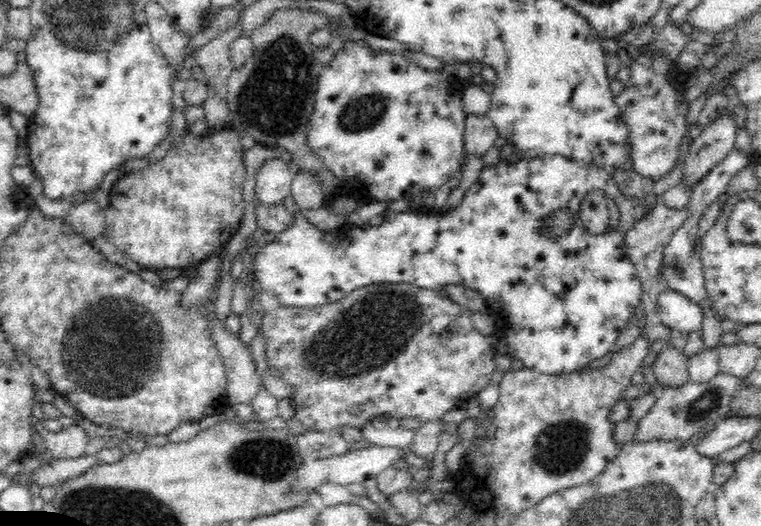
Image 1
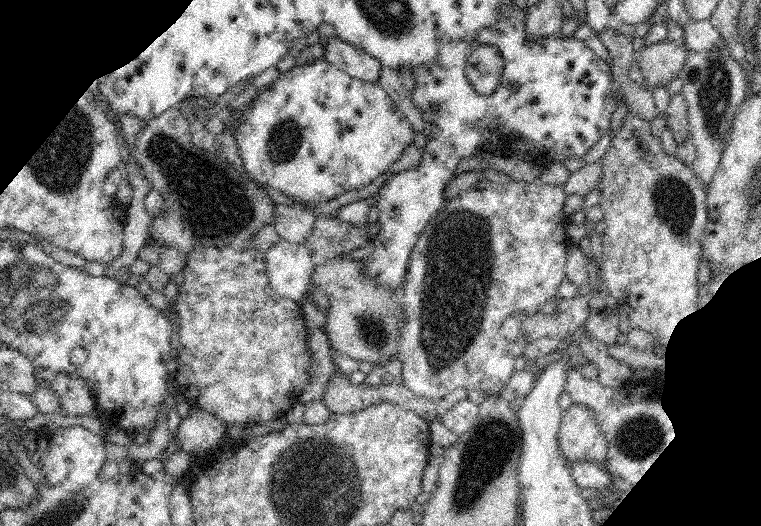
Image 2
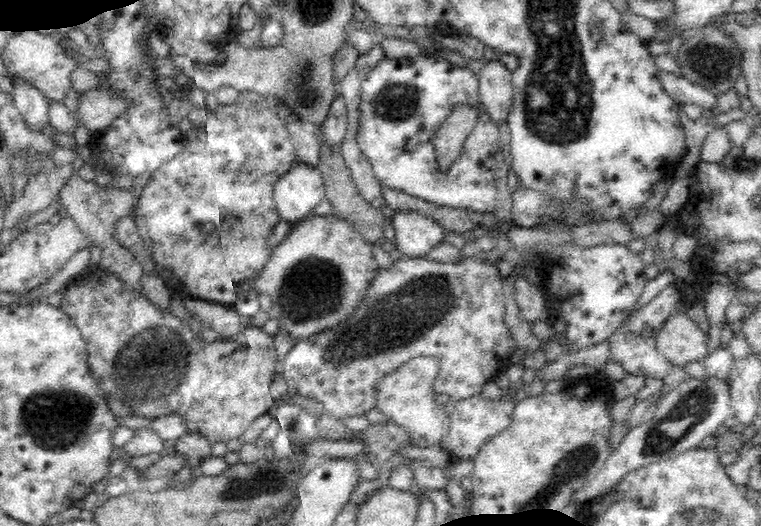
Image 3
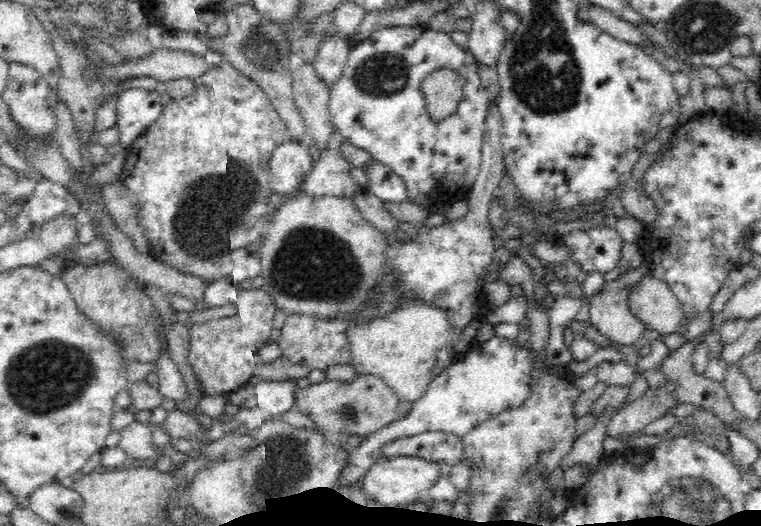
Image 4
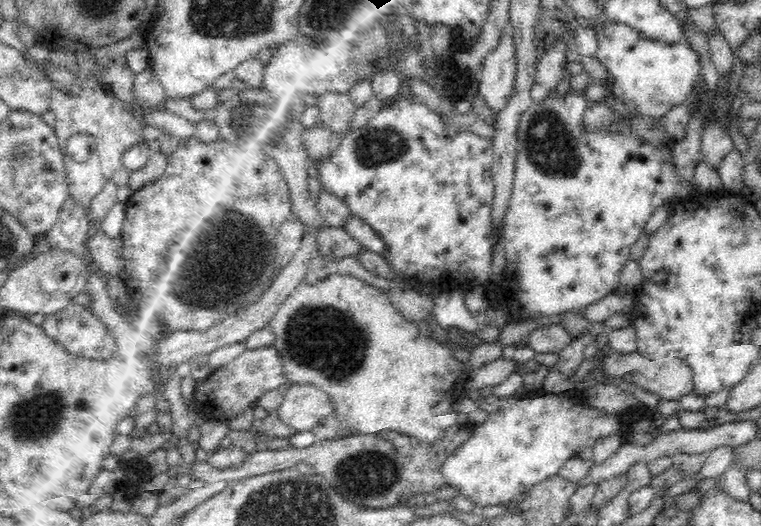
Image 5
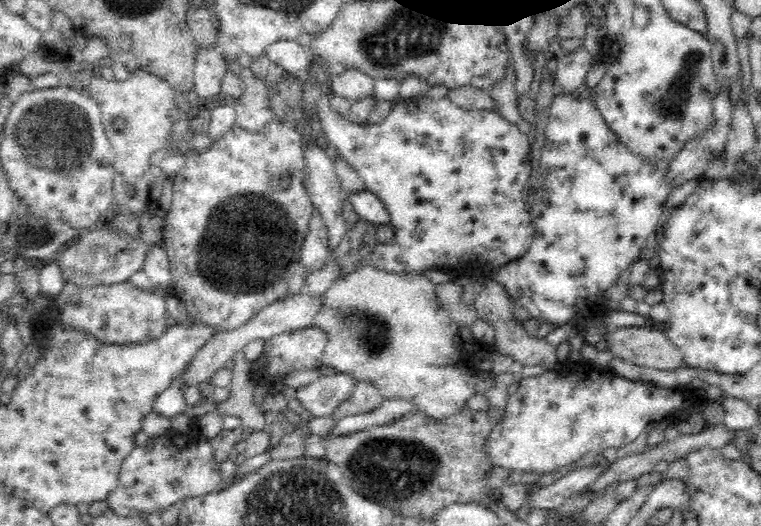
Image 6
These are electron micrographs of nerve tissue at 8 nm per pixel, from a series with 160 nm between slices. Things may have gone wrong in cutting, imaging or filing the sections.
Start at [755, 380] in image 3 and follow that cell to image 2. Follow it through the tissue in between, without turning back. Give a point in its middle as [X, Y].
[701, 37]

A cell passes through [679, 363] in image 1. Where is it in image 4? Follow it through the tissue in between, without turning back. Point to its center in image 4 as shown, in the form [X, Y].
[655, 305]

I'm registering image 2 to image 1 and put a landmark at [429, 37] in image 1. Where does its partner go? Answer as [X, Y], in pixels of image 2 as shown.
[257, 49]

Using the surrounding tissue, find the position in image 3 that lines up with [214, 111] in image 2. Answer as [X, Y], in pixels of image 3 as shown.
[370, 26]

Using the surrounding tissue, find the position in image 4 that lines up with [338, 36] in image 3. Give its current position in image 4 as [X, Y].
[324, 1]

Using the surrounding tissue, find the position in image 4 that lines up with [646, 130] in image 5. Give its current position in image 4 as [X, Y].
[638, 55]

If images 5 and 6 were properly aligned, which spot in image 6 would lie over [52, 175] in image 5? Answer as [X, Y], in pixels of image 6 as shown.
[89, 152]

